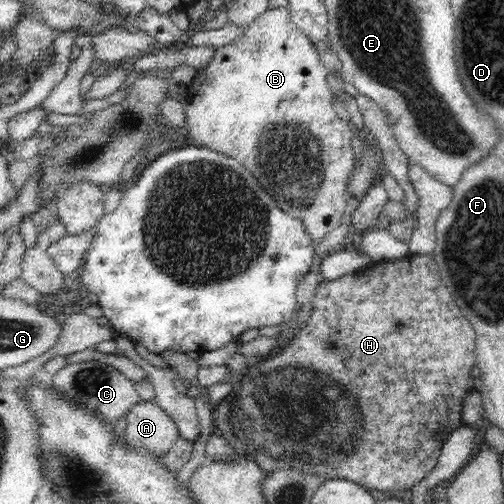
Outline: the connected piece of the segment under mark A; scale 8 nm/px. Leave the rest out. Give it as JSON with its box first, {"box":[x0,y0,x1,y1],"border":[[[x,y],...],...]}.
{"box":[125,401,179,459],"border":[[[152,401],[136,404],[125,416],[128,448],[148,452],[158,459],[168,454],[179,439],[176,425]]]}

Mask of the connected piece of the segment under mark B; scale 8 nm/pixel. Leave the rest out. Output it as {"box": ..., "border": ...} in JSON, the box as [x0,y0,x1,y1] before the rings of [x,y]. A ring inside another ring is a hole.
{"box":[184,7,354,244],"border":[[[278,7],[274,10],[266,9],[260,16],[257,16],[242,32],[240,36],[230,43],[225,44],[223,48],[216,48],[212,52],[212,59],[187,86],[186,99],[188,105],[186,106],[186,129],[184,135],[192,145],[200,145],[201,147],[208,147],[223,155],[239,160],[244,164],[244,168],[248,168],[264,186],[264,190],[272,196],[272,199],[277,205],[282,208],[288,215],[300,219],[304,223],[304,227],[308,231],[308,235],[317,244],[319,243],[326,232],[334,230],[340,226],[340,218],[344,214],[344,207],[347,201],[351,198],[351,192],[348,191],[348,184],[350,184],[350,176],[354,172],[354,151],[352,151],[352,136],[347,123],[338,116],[334,108],[334,89],[330,87],[326,78],[330,76],[331,72],[327,69],[327,65],[322,61],[319,49],[308,38],[308,35],[300,30],[290,16],[289,10],[284,7]]]}

